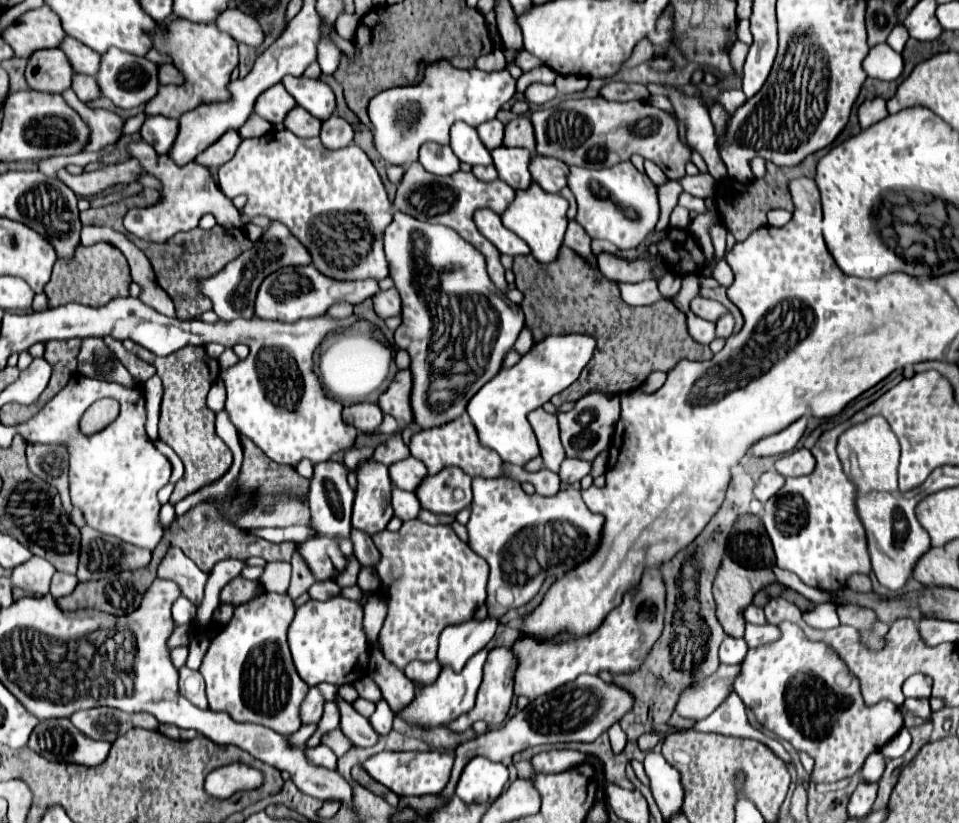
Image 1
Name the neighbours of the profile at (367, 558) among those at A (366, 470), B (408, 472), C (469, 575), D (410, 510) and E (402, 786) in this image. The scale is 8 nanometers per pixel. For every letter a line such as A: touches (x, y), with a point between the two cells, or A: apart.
A: touches (363, 532)
B: apart
C: touches (379, 553)
D: apart
E: apart

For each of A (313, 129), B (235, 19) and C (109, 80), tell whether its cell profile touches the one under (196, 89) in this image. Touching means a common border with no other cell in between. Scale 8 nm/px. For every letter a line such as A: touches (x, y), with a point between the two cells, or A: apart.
A: apart
B: touches (227, 33)
C: touches (154, 96)

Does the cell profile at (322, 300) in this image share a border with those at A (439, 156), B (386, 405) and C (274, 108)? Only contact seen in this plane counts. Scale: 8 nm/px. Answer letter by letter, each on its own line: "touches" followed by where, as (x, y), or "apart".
A: apart
B: apart
C: apart

